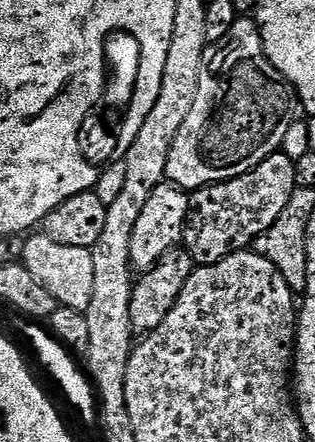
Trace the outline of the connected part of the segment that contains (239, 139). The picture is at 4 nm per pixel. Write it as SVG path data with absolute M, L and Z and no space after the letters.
M241 16L230 31L226 32L225 38L209 44L204 52L198 93L172 144L170 157L167 159L166 179L185 191L193 191L192 189L200 188L203 190L218 181L229 181L238 175L246 175L283 146L280 144L288 137L296 109L298 113L296 91L264 54L260 28L251 16Z

